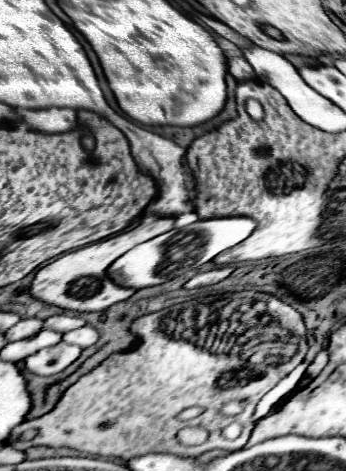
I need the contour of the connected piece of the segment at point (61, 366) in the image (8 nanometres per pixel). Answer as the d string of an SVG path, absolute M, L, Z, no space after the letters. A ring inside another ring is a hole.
M56 343L52 347L40 349L38 353L30 355L24 361L26 371L34 375L56 375L64 371L72 361L76 361L82 353L82 347L68 345L68 343Z

